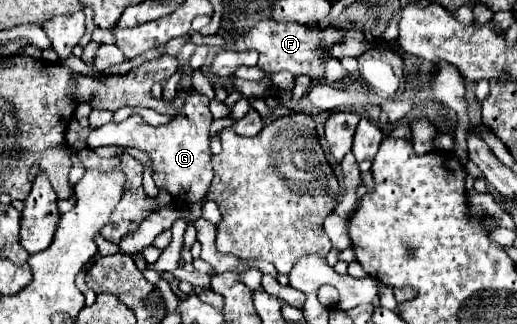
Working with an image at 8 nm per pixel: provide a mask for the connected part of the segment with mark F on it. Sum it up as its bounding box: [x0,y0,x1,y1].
[235,20,341,80]

